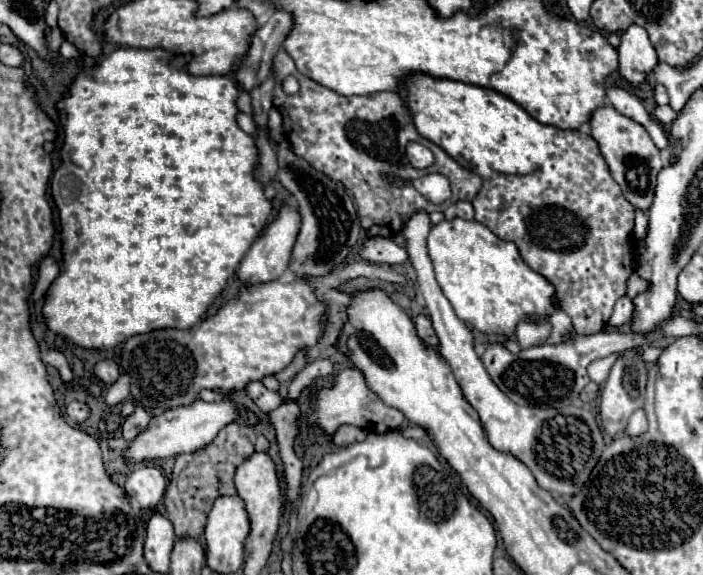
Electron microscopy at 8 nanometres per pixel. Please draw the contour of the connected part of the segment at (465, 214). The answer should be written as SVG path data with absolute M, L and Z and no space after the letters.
M460 200L460 202L454 202L454 204L444 212L444 216L446 216L448 220L452 220L452 218L472 220L472 218L474 218L474 208L472 208L472 204L470 204L468 200Z

